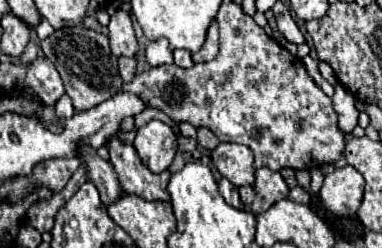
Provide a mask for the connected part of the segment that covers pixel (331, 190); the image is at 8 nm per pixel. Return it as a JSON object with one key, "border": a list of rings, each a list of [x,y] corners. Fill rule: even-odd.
{"border":[[[354,166],[336,168],[324,176],[320,190],[322,204],[338,216],[356,216],[356,210],[362,202],[364,178]]]}

